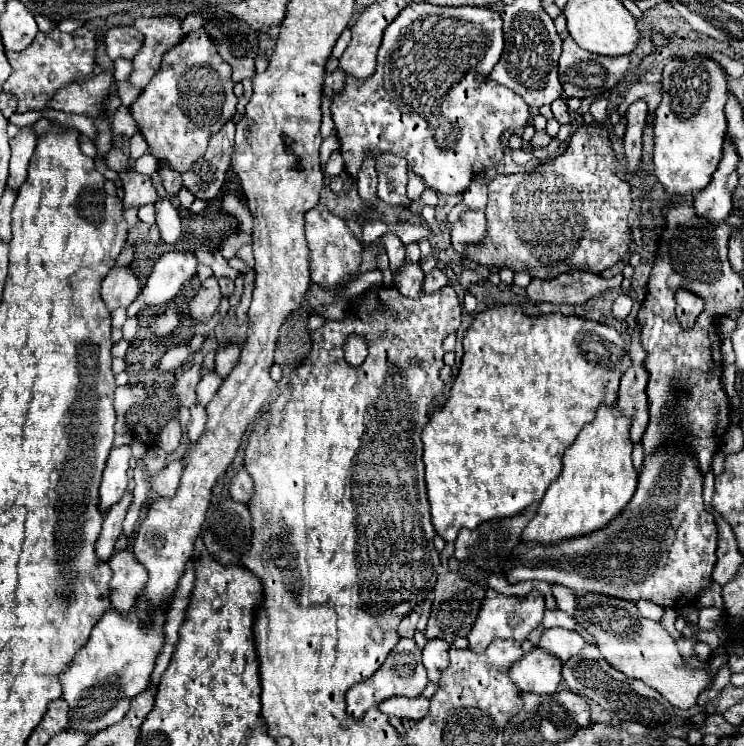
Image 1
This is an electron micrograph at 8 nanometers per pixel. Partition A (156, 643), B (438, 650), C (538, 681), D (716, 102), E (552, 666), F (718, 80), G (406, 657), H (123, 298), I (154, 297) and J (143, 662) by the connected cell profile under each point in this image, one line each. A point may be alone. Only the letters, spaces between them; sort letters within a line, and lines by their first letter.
A J
B
C E
D F
G
H
I

